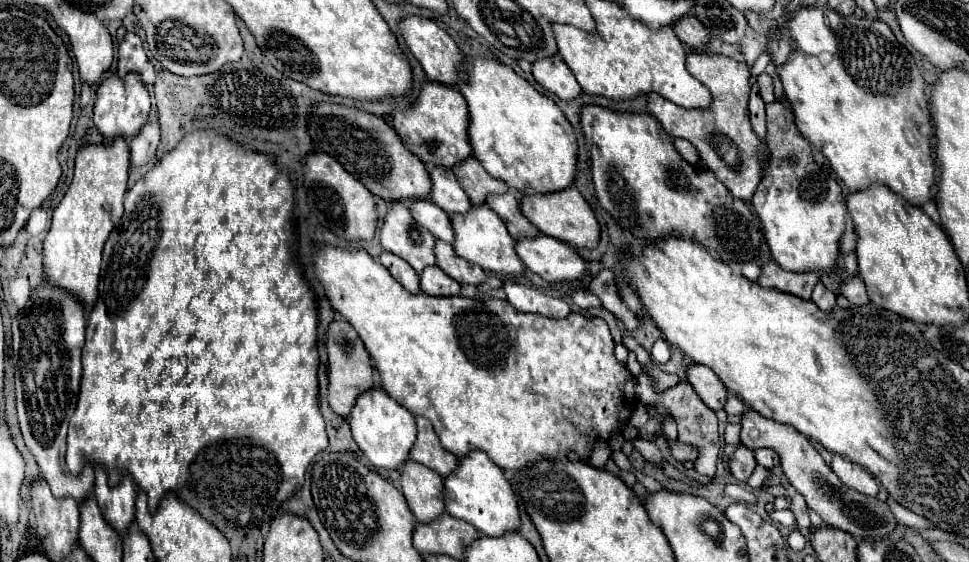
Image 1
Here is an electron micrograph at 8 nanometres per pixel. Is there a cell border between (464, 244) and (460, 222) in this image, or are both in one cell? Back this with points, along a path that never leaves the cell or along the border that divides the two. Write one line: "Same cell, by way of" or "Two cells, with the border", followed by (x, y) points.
Same cell, by way of (463, 233)

